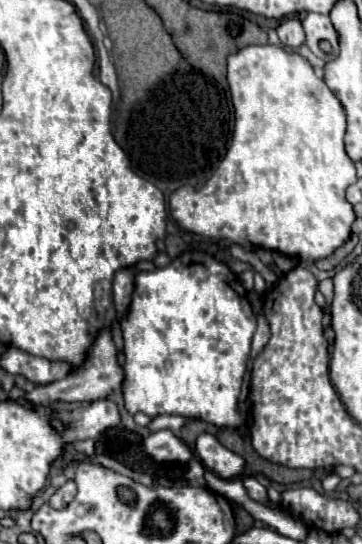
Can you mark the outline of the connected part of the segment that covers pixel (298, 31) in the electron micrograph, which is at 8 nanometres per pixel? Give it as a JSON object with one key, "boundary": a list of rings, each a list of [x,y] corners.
{"boundary":[[[298,17],[286,19],[276,31],[278,31],[280,43],[282,43],[284,47],[298,49],[298,47],[304,43],[304,27],[302,27],[302,21],[300,21]]]}

